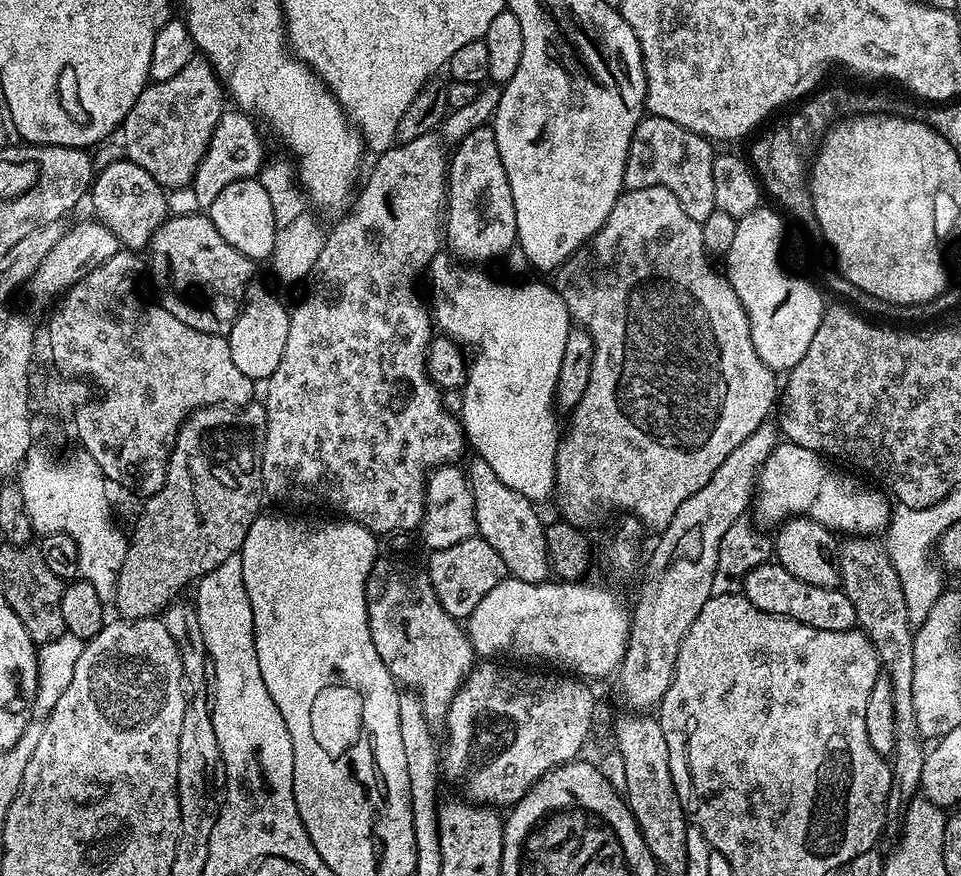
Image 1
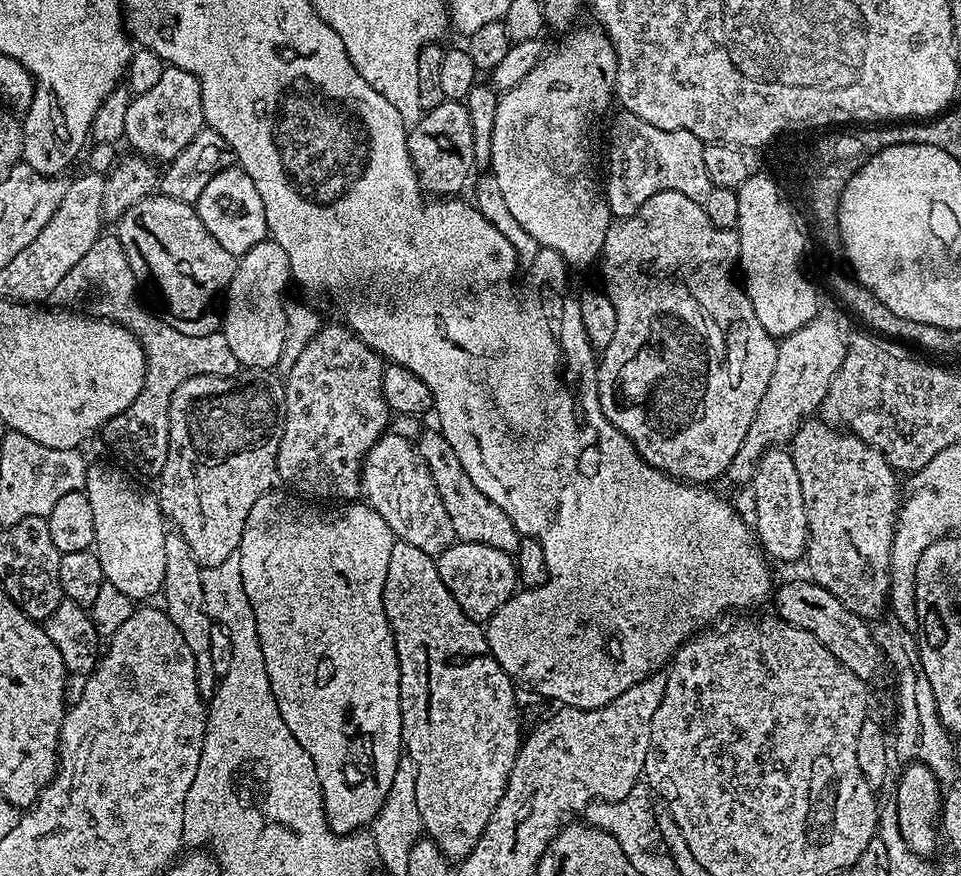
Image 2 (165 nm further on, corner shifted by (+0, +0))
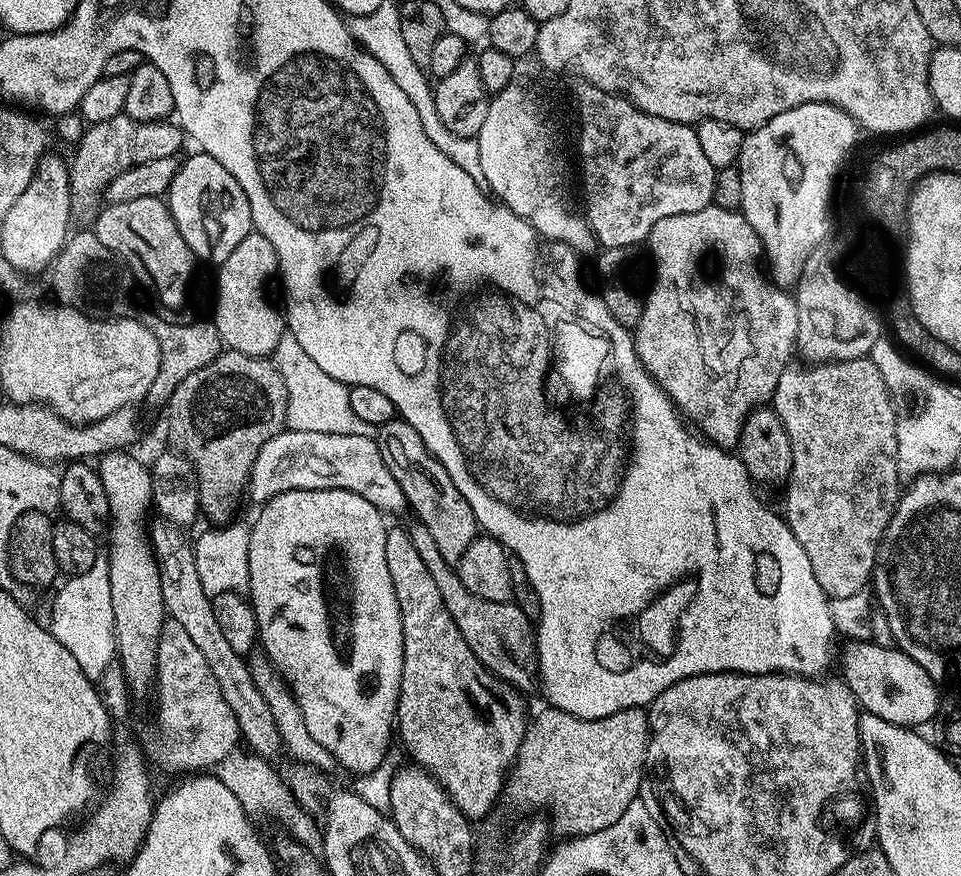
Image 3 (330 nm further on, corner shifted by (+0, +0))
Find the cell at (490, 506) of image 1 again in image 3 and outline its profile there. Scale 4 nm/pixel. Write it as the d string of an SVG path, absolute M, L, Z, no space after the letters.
M394 418L390 422L379 425L378 443L380 453L398 486L402 486L402 494L408 500L408 508L416 511L415 519L425 524L438 546L439 553L449 564L459 564L462 554L466 554L466 546L474 542L478 535L478 525L474 518L474 510L470 510L470 502L458 494L458 486L446 474L446 466L430 454L430 450L422 442L418 430L405 420Z

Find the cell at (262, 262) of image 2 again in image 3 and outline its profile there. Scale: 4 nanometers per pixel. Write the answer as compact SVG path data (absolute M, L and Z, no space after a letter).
M250 231L234 251L218 266L216 276L216 316L214 323L221 345L238 354L271 357L278 342L284 337L286 320L281 309L268 301L264 283L277 271L274 246L261 232Z

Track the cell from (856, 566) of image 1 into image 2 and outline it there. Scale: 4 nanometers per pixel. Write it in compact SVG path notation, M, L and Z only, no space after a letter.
M809 418L805 420L803 426L799 428L796 435L790 441L790 451L794 458L794 466L798 470L798 482L802 482L802 498L806 506L806 522L808 523L808 550L806 553L806 565L808 564L807 575L812 583L830 590L850 610L855 616L860 616L865 622L875 621L885 615L889 607L888 591L892 581L892 571L890 570L890 558L892 557L892 543L894 542L894 530L896 529L896 518L900 514L901 493L896 493L896 479L898 473L886 462L886 458L878 450L874 450L866 442L862 442L847 430L837 430L833 425L820 418Z

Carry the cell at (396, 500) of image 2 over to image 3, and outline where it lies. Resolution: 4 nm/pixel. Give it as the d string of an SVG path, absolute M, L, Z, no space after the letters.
M285 430L280 432L266 446L258 450L258 458L254 458L252 473L246 485L247 495L253 496L259 502L273 500L278 494L290 490L326 490L327 488L341 488L350 490L366 502L370 502L385 514L405 511L408 500L402 494L402 486L394 480L394 474L386 466L380 453L380 445L372 436L355 436L354 434L318 434L317 432L294 432Z

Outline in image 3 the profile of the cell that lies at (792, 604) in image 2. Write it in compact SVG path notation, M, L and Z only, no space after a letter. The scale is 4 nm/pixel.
M856 638L844 648L844 653L839 653L838 664L844 667L842 679L847 684L848 689L856 695L856 703L860 705L864 712L874 714L878 718L886 718L886 722L894 722L903 728L913 730L919 729L919 724L928 724L932 719L937 719L938 713L942 708L942 693L936 687L935 682L930 678L930 674L926 674L926 670L922 670L922 666L918 666L918 662L914 662L914 658L910 658L901 648L895 646L887 646L883 648L880 644L863 644L863 639Z

